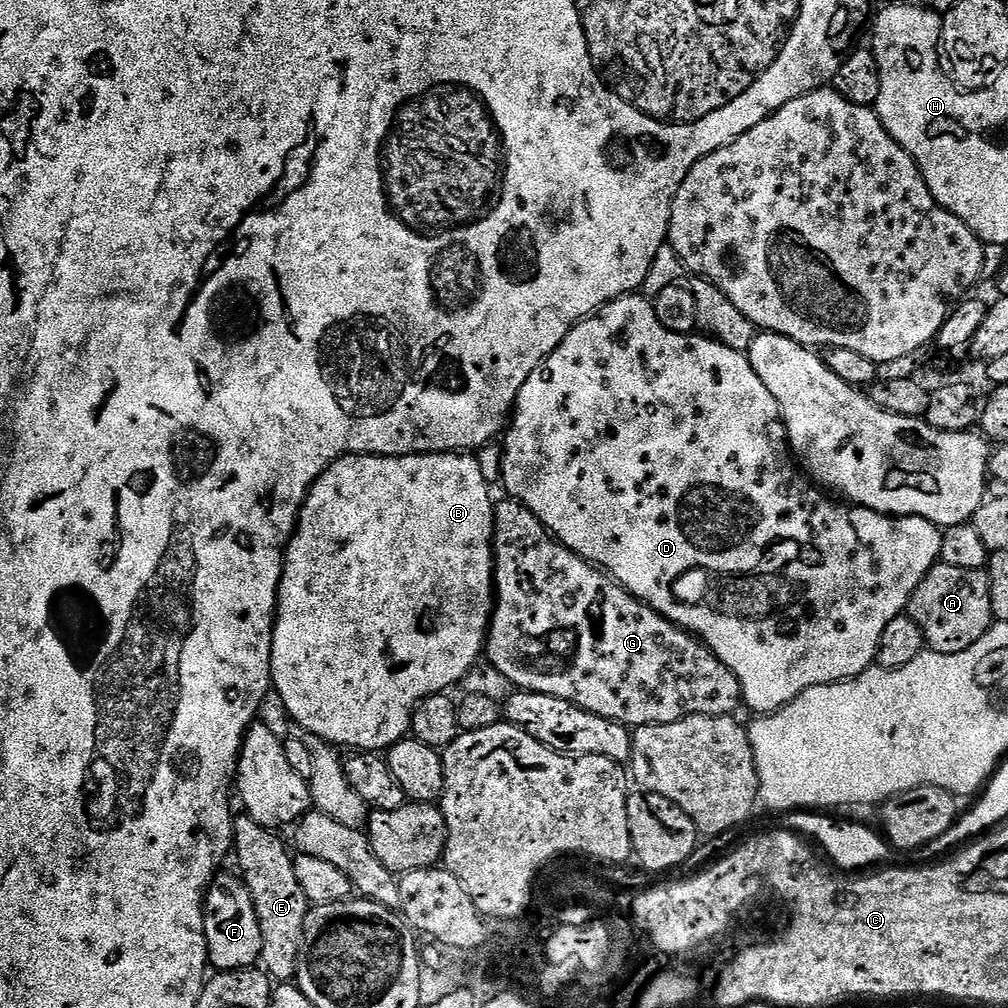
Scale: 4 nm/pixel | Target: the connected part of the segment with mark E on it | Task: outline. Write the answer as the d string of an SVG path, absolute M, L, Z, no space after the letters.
M246 814L237 815L233 819L232 834L234 856L240 859L239 875L252 896L256 917L260 923L260 960L262 965L264 964L263 971L273 981L291 981L296 975L296 967L300 961L300 942L304 939L304 925L308 922L310 907L306 894L294 874L293 857L288 857L288 852L284 849L283 842L276 837L279 835L275 831L263 828Z

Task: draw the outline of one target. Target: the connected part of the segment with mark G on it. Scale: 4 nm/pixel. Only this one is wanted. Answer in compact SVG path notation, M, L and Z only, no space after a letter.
M511 498L497 503L496 530L492 538L492 562L494 565L494 607L492 619L488 626L486 641L486 660L493 664L516 690L550 694L554 698L562 698L566 702L576 704L582 710L590 710L590 714L598 714L607 720L626 724L633 729L646 724L669 724L685 720L688 716L732 716L736 707L742 704L742 689L738 678L726 667L720 659L699 639L689 638L671 620L660 616L648 604L643 604L637 596L631 596L617 580L612 579L607 572L593 566L576 552L570 551L559 540L553 538L544 523L531 512L525 504Z

